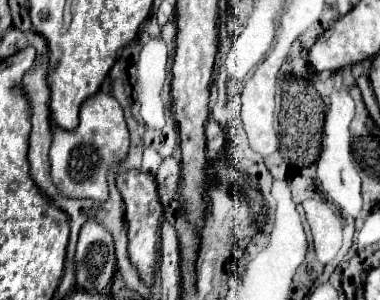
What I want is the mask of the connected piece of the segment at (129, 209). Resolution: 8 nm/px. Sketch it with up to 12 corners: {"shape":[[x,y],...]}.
{"shape":[[148,172],[116,178],[126,204],[128,252],[154,282],[162,204]]}

